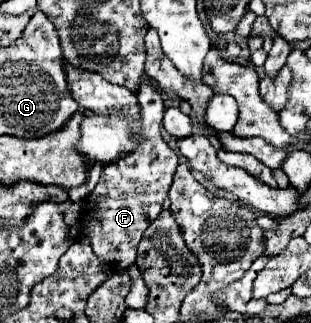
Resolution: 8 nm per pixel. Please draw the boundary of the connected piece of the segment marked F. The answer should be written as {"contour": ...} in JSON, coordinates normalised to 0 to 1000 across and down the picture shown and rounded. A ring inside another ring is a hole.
{"contour":[[[460,229],[460,260],[447,272],[447,328],[453,328],[457,433],[447,458],[383,502],[344,514],[325,539],[318,570],[305,588],[260,625],[267,644],[267,724],[286,731],[299,780],[344,805],[376,817],[383,830],[408,830],[434,811],[441,762],[460,737],[460,718],[486,693],[492,675],[511,669],[524,650],[524,625],[537,613],[537,594],[550,582],[576,483],[531,446],[518,427],[518,390],[524,372],[524,297],[492,272],[479,241]]]}

